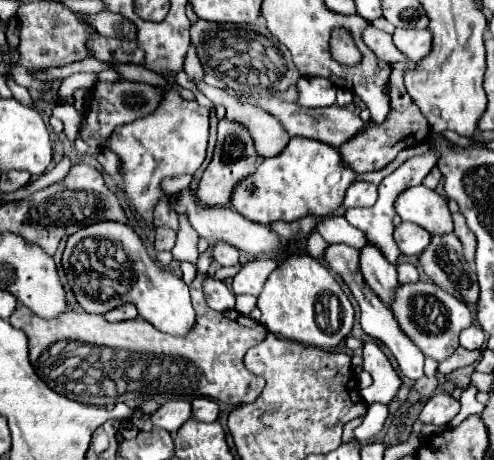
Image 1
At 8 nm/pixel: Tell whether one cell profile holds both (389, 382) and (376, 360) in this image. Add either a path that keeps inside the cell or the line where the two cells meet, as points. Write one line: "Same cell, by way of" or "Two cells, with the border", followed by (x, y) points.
Same cell, by way of (379, 371)

